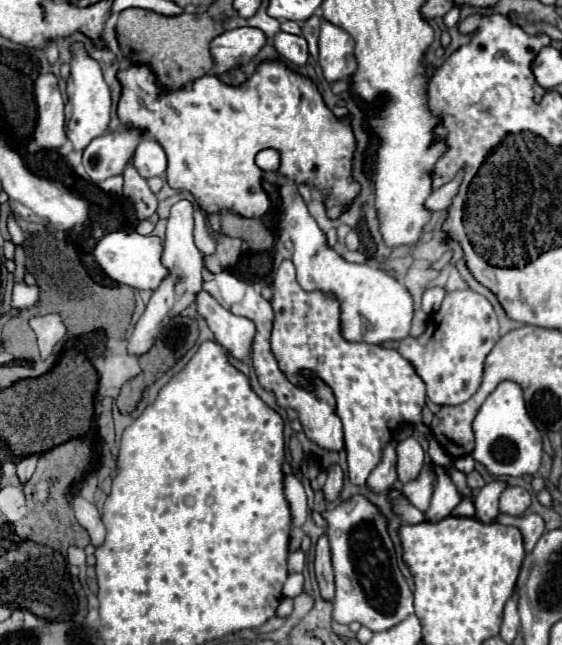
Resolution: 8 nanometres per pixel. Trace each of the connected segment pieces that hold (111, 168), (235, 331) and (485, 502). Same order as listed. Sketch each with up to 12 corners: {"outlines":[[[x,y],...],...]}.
{"outlines":[[[142,129],[94,139],[84,167],[94,181],[122,175],[132,161]],[[196,293],[196,311],[234,359],[246,359],[254,323]],[[500,479],[486,483],[474,497],[476,519],[492,523],[498,497],[506,489]]]}

